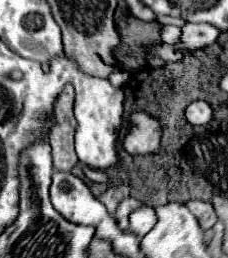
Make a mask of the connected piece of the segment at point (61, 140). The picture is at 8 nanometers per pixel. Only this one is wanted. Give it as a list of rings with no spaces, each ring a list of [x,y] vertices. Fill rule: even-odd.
[[[66,85],[54,107],[56,127],[52,129],[48,141],[52,145],[52,161],[58,171],[70,171],[78,163],[78,157],[74,153],[74,135],[77,127],[73,113],[74,97],[73,87]]]

